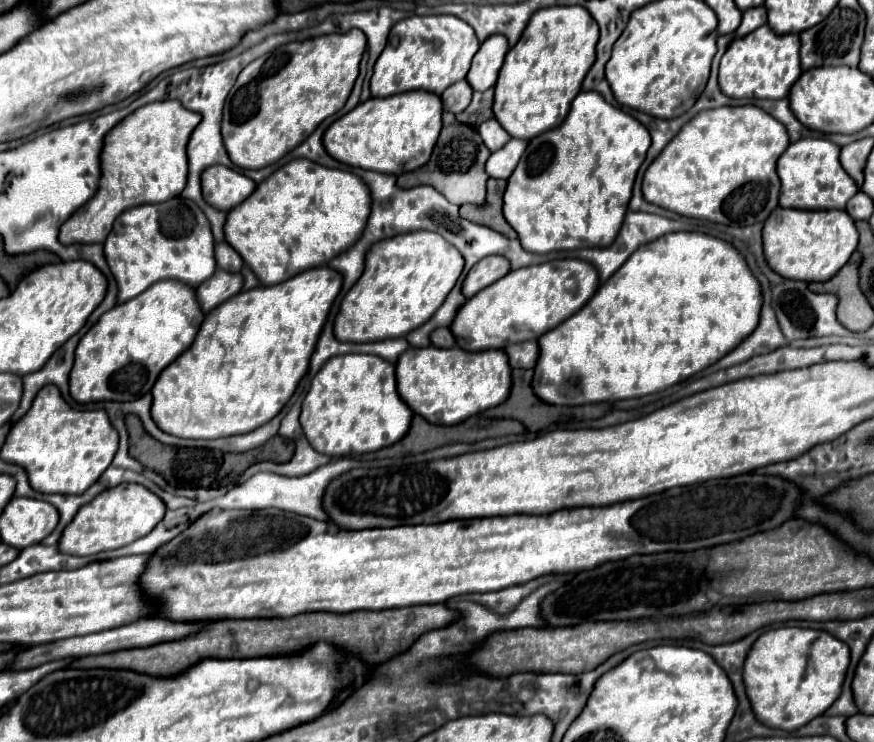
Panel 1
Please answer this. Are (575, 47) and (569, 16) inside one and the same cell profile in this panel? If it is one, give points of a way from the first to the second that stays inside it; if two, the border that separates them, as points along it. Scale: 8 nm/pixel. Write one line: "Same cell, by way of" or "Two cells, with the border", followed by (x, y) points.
Same cell, by way of (579, 37)

